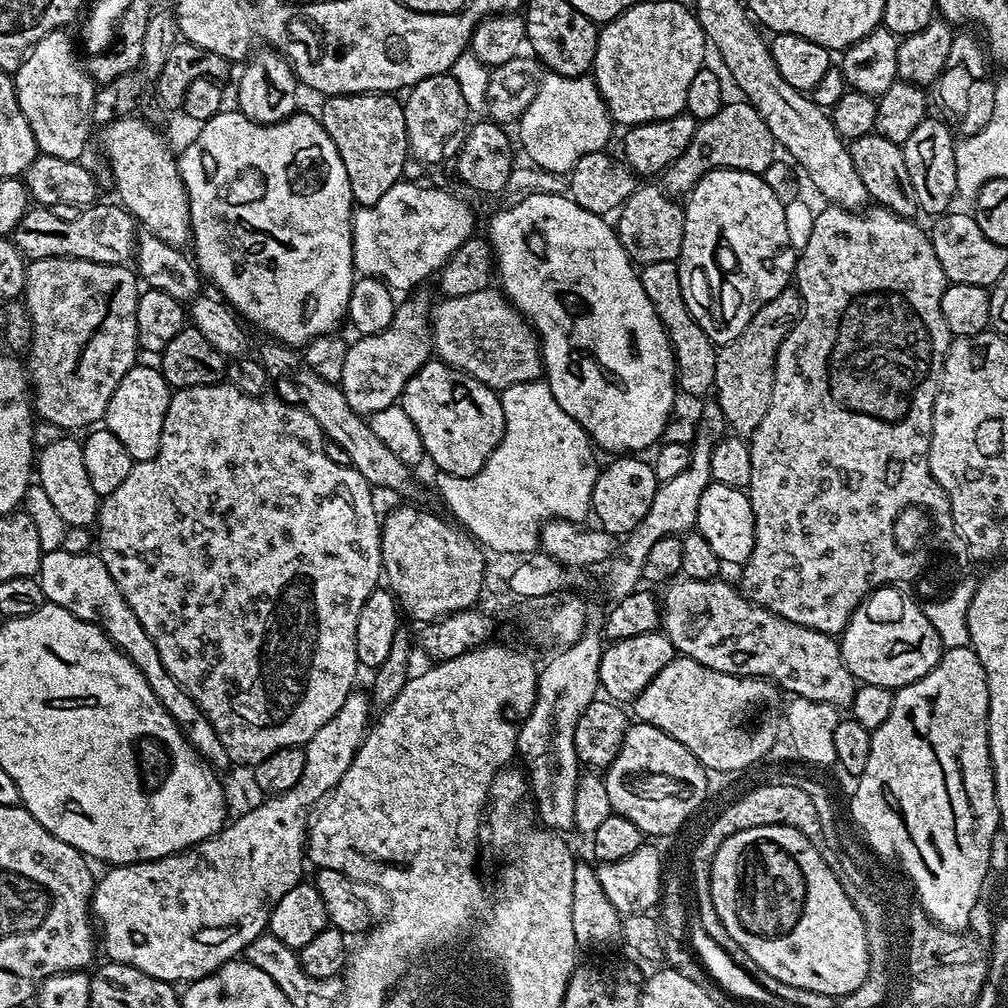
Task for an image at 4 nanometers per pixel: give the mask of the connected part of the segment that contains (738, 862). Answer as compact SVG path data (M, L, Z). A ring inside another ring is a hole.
M771 824L770 826L754 826L750 830L735 832L718 850L712 859L712 873L710 874L710 894L713 895L713 906L718 912L718 918L722 918L722 926L726 934L734 940L737 948L741 948L750 954L751 963L757 965L772 980L777 980L784 988L801 988L817 992L823 996L841 998L852 991L857 990L866 981L871 966L871 954L868 952L867 928L864 919L854 906L852 896L847 894L840 885L836 873L830 870L830 866L821 858L816 845L804 837L801 832L794 830L785 824Z

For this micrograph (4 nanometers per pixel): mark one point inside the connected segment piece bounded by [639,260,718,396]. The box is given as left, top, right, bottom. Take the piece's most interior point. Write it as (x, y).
(695, 352)

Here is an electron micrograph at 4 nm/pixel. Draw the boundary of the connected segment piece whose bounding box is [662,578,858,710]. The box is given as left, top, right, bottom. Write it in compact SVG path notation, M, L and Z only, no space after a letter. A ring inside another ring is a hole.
M677 578L671 581L663 592L662 631L668 637L668 641L676 647L679 655L689 656L694 662L710 670L718 670L722 674L771 680L785 693L792 692L788 694L793 697L801 696L807 700L834 704L840 710L847 709L851 705L858 681L846 666L840 653L839 643L829 633L819 632L806 626L792 627L778 614L746 599L735 583L727 584L724 578L714 580Z

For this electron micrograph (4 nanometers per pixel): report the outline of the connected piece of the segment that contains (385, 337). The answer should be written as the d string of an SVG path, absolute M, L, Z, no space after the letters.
M409 295L407 297L409 300L401 299L397 303L394 318L390 322L390 326L386 326L386 330L373 336L360 336L356 338L356 341L348 344L346 363L342 365L342 378L338 383L344 392L346 402L356 412L371 414L378 410L386 410L386 406L397 403L408 379L433 355L430 303L428 304L426 297L416 295Z

